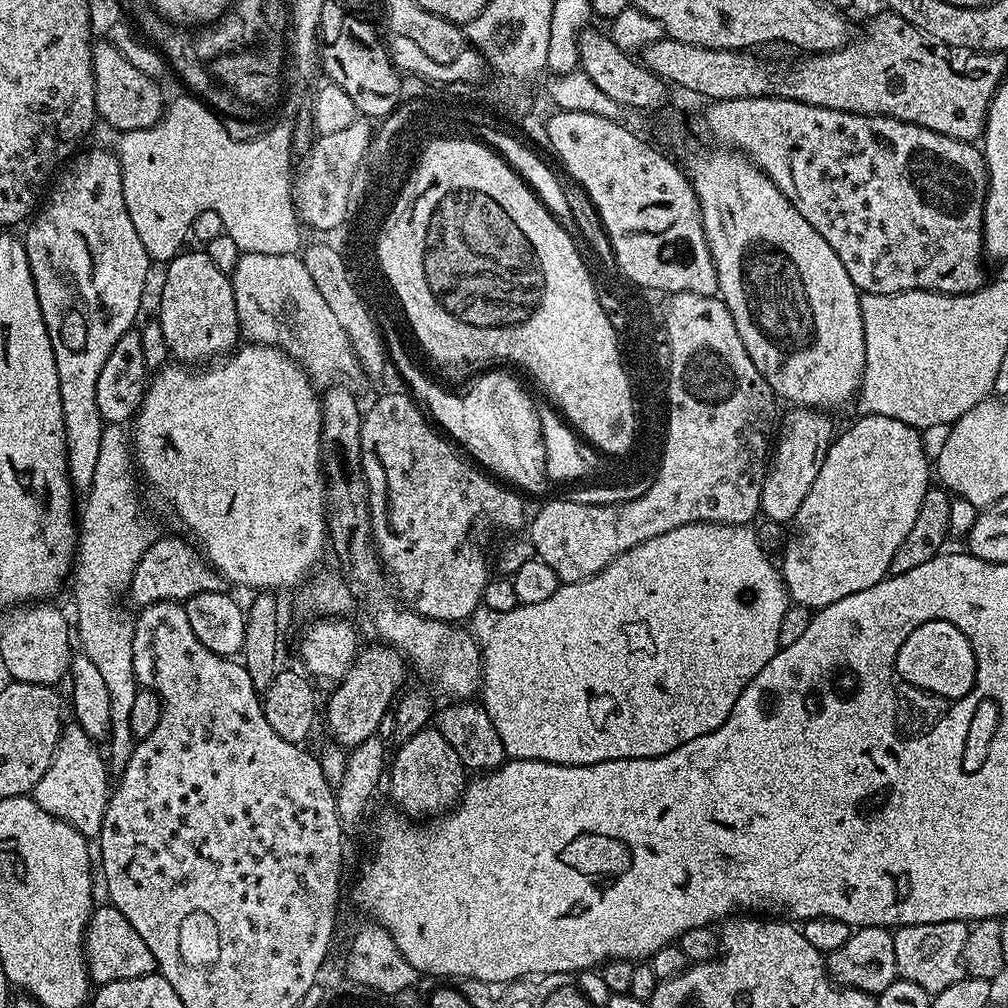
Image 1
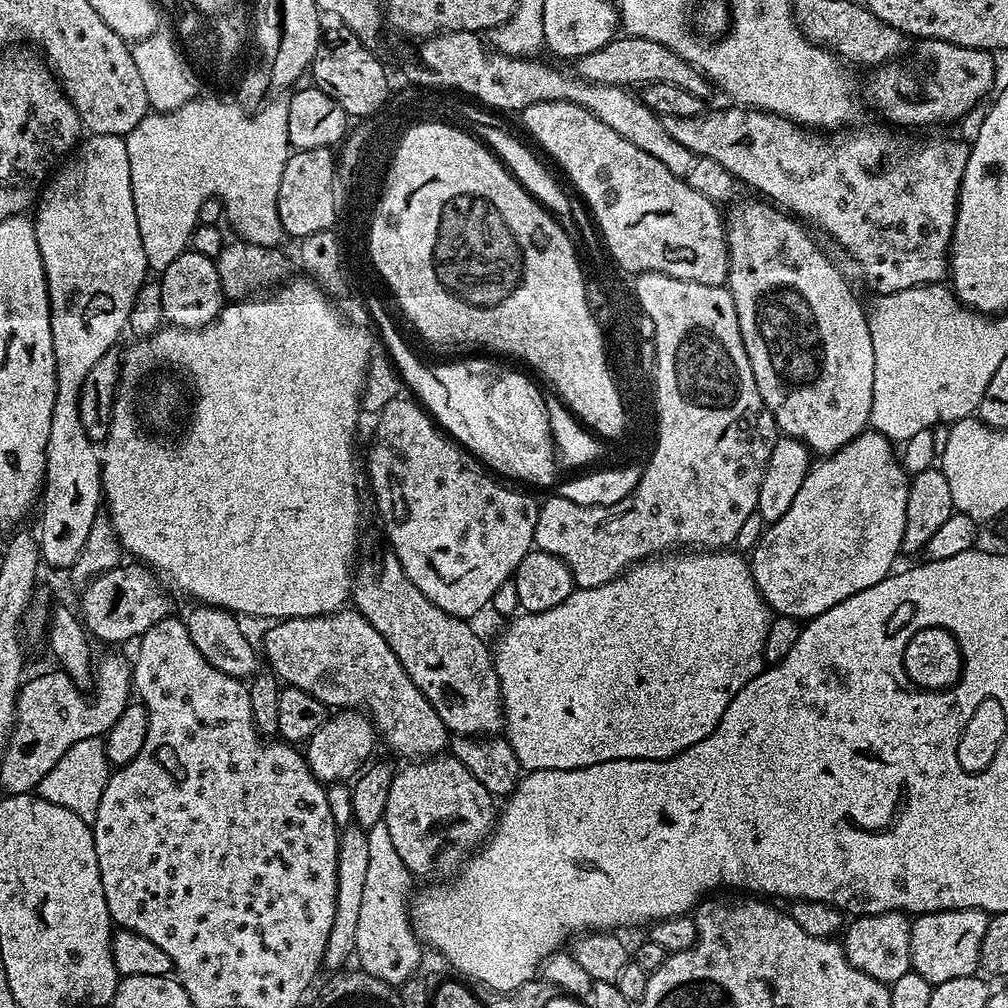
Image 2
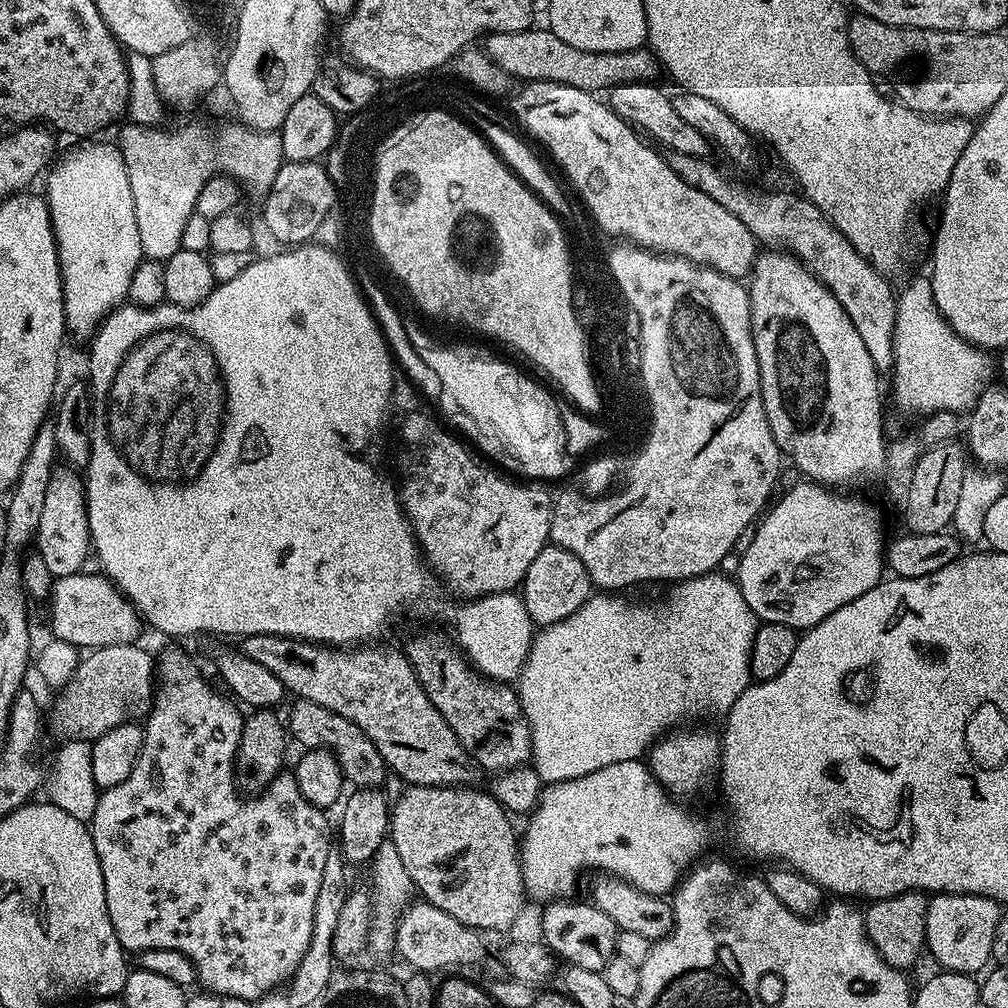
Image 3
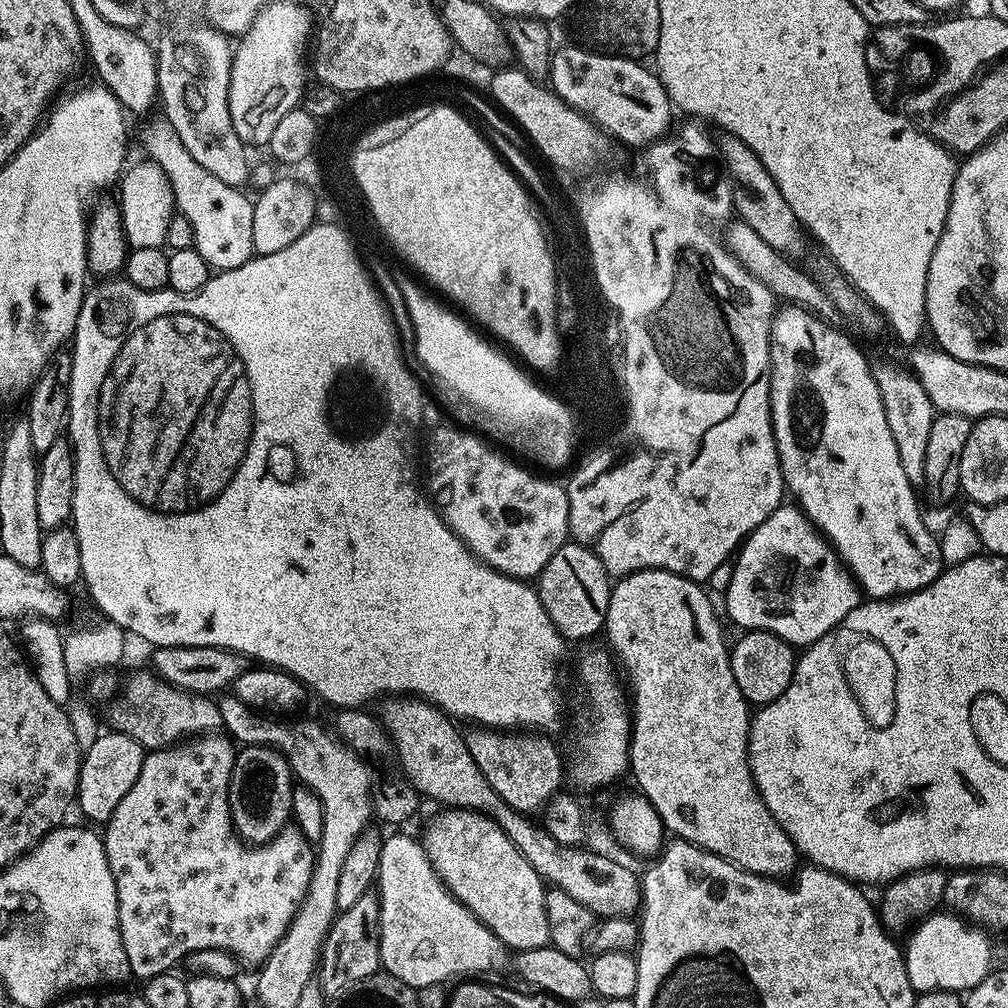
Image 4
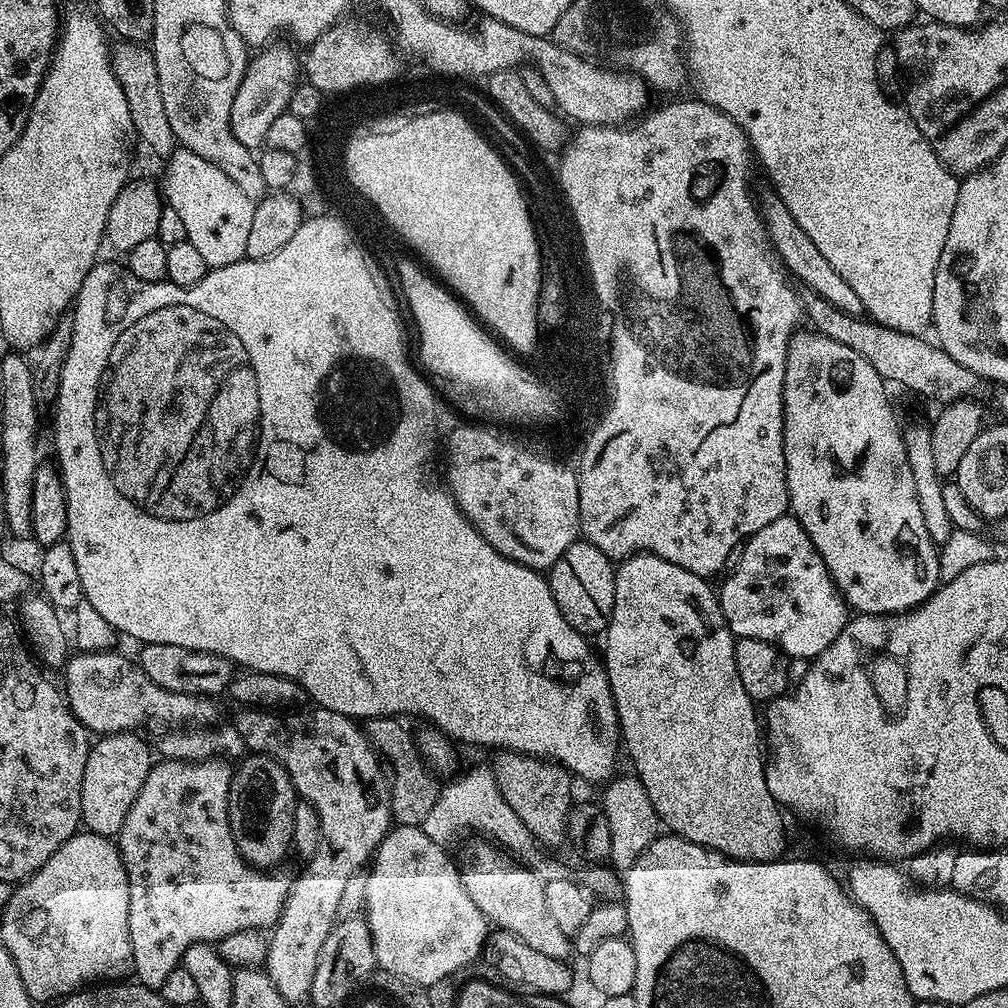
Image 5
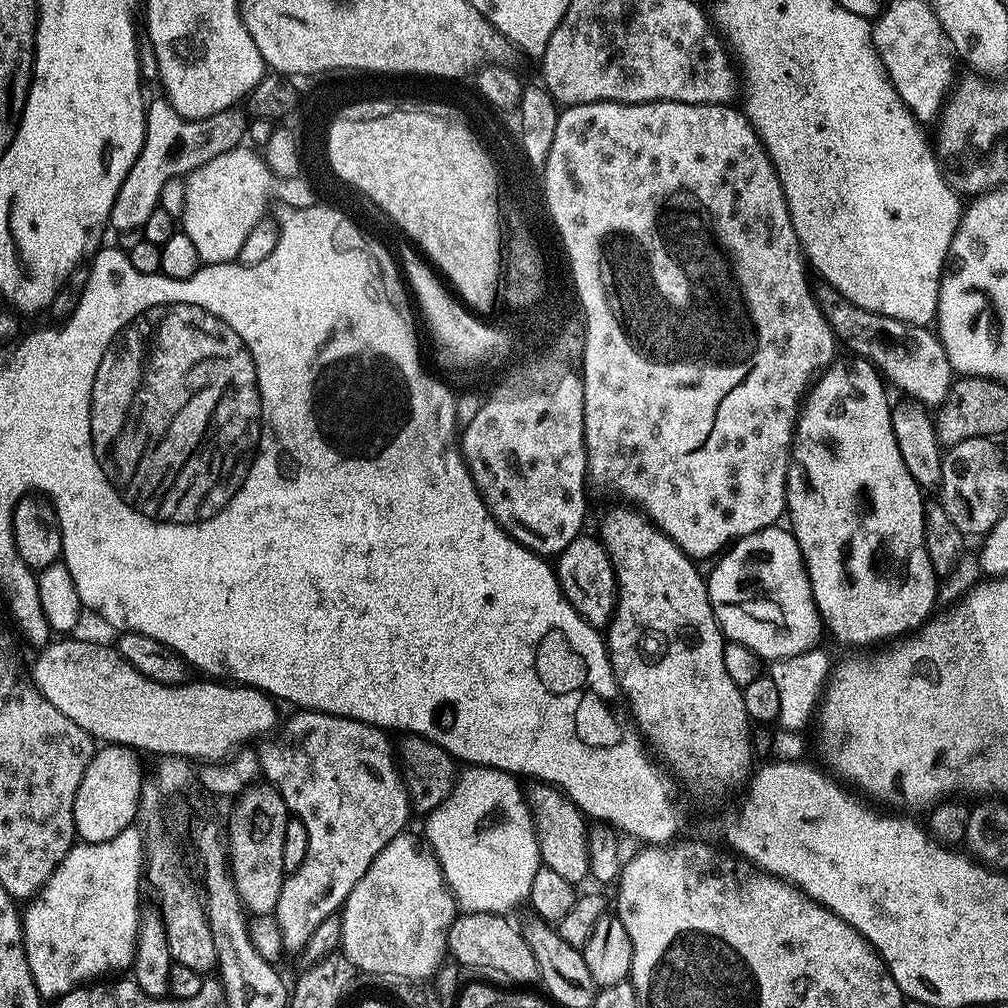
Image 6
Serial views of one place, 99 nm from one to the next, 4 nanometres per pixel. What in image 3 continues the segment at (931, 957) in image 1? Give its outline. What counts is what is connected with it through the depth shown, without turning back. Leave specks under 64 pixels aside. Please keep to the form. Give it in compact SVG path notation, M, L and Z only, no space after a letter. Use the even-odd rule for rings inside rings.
M949 892L933 895L926 910L924 943L927 955L929 957L932 955L940 963L939 967L946 972L983 973L992 960L994 930L998 930L1001 911L1000 901L992 900L989 896L978 894L959 896Z

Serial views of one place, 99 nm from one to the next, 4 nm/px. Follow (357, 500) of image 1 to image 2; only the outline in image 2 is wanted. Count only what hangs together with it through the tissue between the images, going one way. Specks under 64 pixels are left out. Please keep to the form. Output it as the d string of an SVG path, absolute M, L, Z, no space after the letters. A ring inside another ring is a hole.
M391 547L376 548L373 552L363 553L352 582L351 603L355 611L360 612L386 638L386 646L394 650L394 658L402 662L402 670L410 674L414 686L422 690L422 694L438 710L438 718L447 726L449 733L458 736L479 736L492 738L496 731L504 728L504 703L500 697L500 679L496 673L496 662L491 647L484 645L484 640L471 628L467 619L446 614L410 578L406 578L404 567Z

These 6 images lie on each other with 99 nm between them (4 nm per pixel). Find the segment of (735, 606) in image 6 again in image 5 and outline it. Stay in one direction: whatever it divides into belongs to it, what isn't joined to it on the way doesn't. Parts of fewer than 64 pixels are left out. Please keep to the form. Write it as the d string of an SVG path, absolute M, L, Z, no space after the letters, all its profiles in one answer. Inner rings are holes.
M785 514L770 522L770 526L762 526L762 530L748 537L743 548L744 553L741 554L736 569L725 578L724 585L718 588L720 609L724 611L724 620L733 637L767 640L788 658L820 656L822 650L826 650L826 646L830 646L830 642L838 638L850 619L850 612L806 530L796 521L795 516Z

